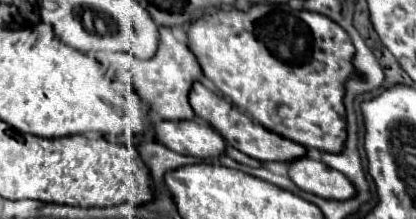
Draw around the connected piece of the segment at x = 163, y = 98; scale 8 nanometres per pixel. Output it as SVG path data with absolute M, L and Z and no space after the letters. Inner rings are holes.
M161 27L161 43L149 61L135 59L129 53L89 53L91 57L97 57L101 63L105 63L113 77L119 79L121 83L133 83L137 87L139 97L147 103L151 121L183 121L183 119L193 119L195 113L189 105L189 91L195 81L203 75L199 61L187 47L187 43L179 41L173 37L171 29Z

